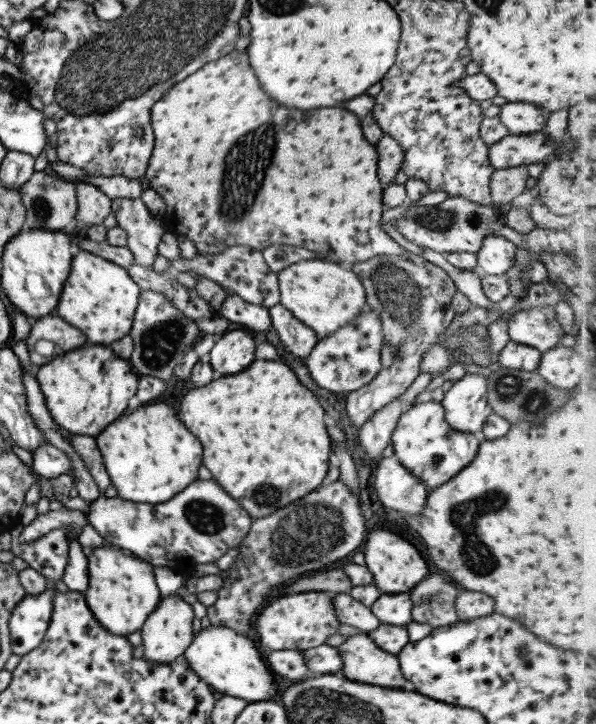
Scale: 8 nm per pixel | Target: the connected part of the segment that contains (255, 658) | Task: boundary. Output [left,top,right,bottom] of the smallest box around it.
[182,626,279,703]

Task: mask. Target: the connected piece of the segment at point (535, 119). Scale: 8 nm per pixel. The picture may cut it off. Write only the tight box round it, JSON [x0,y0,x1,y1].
[497,102,547,135]

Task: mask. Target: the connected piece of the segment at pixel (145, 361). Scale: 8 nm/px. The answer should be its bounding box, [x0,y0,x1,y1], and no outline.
[128,290,203,381]

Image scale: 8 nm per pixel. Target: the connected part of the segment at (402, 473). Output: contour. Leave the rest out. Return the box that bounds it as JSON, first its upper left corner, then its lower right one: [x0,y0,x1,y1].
[373,455,428,516]

